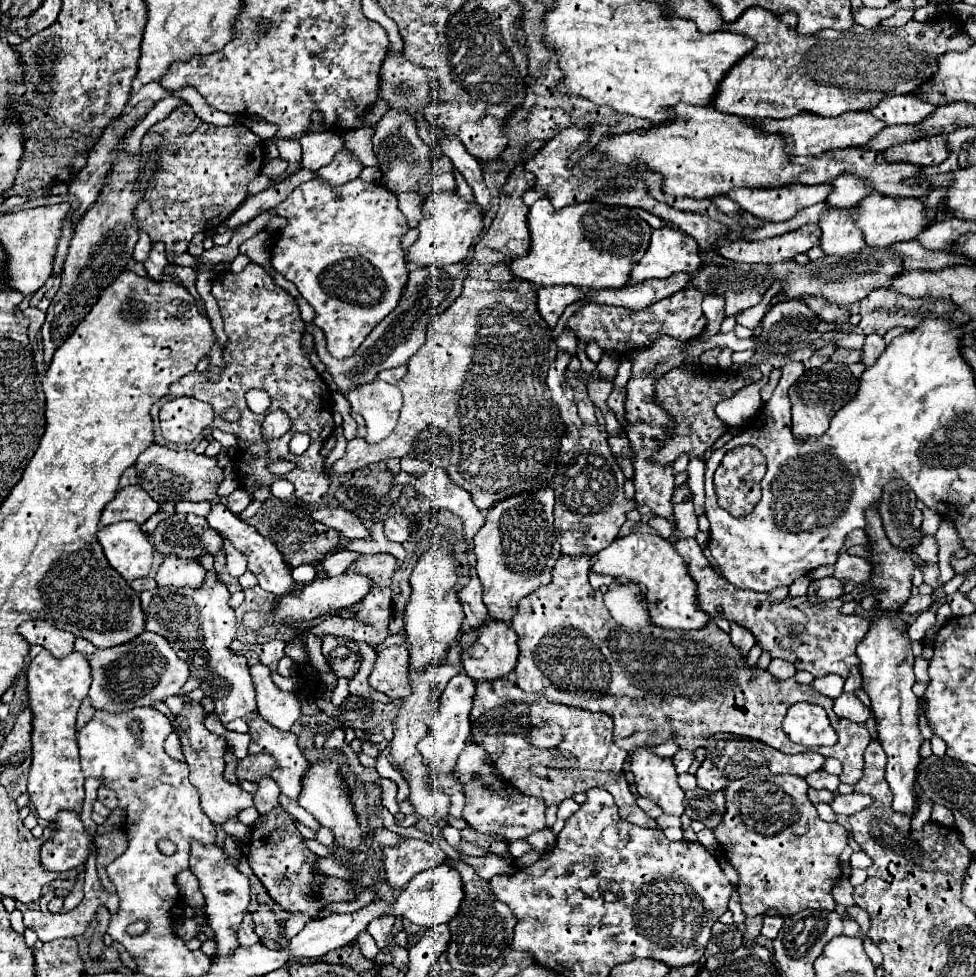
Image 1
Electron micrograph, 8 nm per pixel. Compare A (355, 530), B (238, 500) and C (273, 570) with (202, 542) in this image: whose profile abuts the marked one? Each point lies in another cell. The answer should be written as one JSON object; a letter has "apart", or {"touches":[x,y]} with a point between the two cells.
{"A":"apart","B":"apart","C":{"touches":[213,528]}}

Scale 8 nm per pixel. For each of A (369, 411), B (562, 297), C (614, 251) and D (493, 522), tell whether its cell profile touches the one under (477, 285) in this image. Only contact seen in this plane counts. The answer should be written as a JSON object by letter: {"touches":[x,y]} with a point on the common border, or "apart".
{"A":{"touches":[397,419]},"B":{"touches":[538,311]},"C":{"touches":[529,238]},"D":{"touches":[517,494]}}

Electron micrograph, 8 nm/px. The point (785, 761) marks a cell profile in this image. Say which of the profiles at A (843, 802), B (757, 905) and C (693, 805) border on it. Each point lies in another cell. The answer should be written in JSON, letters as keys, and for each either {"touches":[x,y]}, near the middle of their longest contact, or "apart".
{"A":"apart","B":{"touches":[764,775]},"C":{"touches":[709,790]}}

